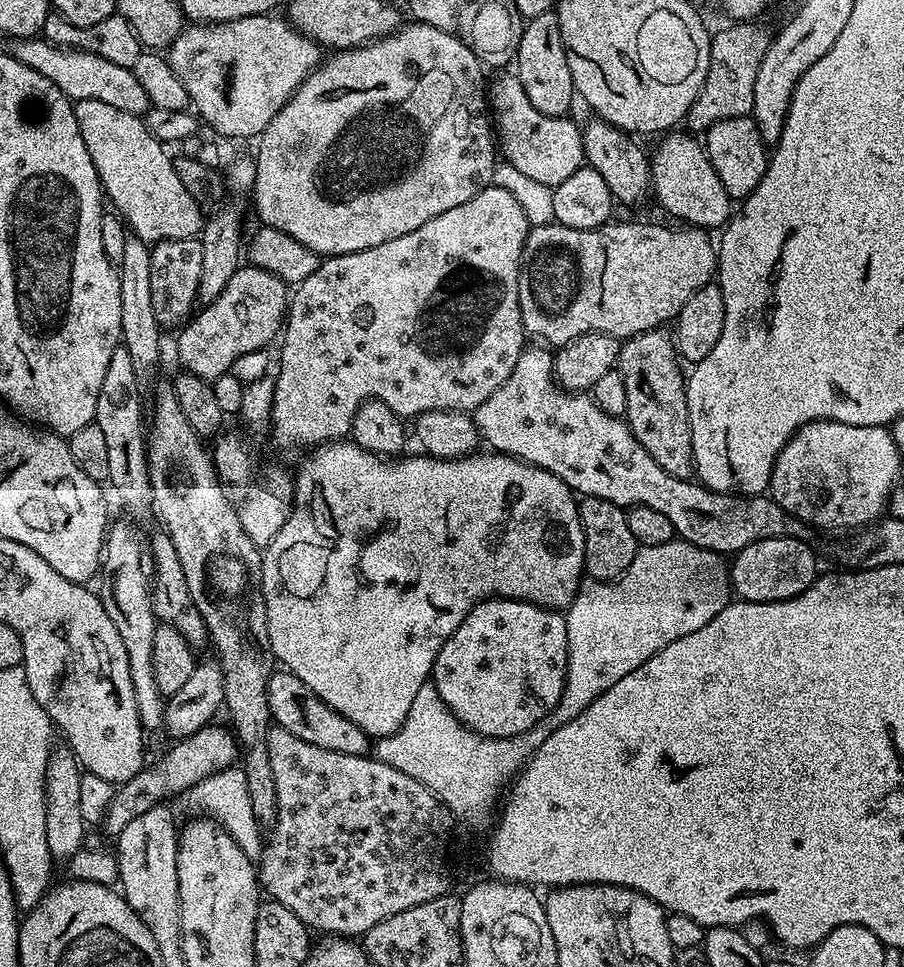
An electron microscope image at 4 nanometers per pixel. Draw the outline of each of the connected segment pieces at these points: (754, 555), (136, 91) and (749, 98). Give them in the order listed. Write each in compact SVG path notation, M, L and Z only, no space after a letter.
M784 537L751 543L734 557L730 582L735 595L742 600L762 602L789 600L806 591L819 575L818 562L807 541Z
M16 38L11 41L11 44L10 55L15 60L38 70L42 78L50 78L50 82L54 82L54 86L58 86L58 90L62 90L62 94L66 94L73 102L78 100L107 102L109 106L115 106L117 110L126 110L126 114L134 114L138 117L143 117L150 108L146 89L139 84L138 78L134 78L132 69L126 66L106 62L106 58L98 58L98 54L90 54L77 48L62 48L59 44L52 44L43 38Z
M732 22L729 25L712 36L706 82L702 82L702 90L698 98L694 98L686 117L687 127L696 134L707 133L714 122L752 115L754 80L758 78L758 66L762 66L766 50L772 45L773 33L767 32L760 22Z

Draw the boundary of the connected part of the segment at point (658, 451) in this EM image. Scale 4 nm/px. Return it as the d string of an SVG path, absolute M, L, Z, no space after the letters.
M667 327L652 328L637 336L629 336L620 345L620 359L618 369L622 381L626 386L626 408L624 416L628 421L630 430L638 442L666 470L666 474L674 474L683 480L693 475L694 465L692 462L692 427L688 421L688 403L686 402L686 372L682 367L682 361L676 351L676 342L673 333Z

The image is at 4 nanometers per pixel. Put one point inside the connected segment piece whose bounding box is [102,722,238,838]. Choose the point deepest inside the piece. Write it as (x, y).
(212, 749)

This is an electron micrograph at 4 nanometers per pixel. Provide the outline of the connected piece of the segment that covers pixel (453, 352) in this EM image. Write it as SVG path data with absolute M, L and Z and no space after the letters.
M489 186L474 194L470 202L462 202L462 206L446 210L446 214L438 214L438 218L430 218L430 222L418 226L418 230L410 230L410 234L402 234L402 238L390 238L390 242L370 246L370 250L321 259L314 272L295 285L290 296L282 339L279 341L280 372L275 373L270 435L284 448L296 448L301 444L304 450L343 440L351 433L354 414L358 414L360 405L366 400L380 400L402 418L415 418L424 411L475 412L482 402L486 402L486 398L490 398L490 394L494 394L494 390L498 390L498 386L502 386L502 382L506 382L506 378L510 378L526 347L526 333L518 306L518 278L520 255L524 253L529 227L527 216L513 194L506 189Z

